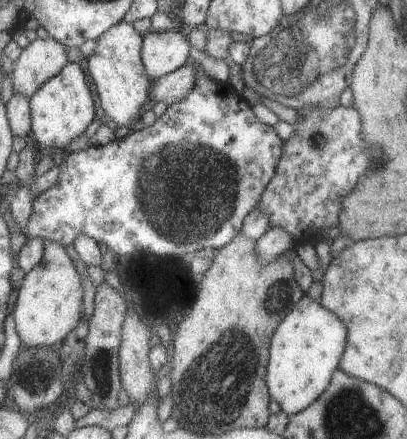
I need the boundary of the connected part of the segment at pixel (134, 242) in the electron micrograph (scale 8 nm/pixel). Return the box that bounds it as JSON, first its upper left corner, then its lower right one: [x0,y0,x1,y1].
[26,58,284,262]

